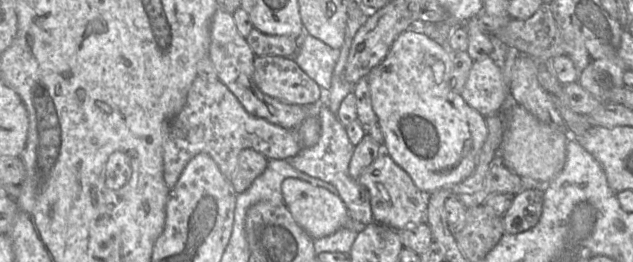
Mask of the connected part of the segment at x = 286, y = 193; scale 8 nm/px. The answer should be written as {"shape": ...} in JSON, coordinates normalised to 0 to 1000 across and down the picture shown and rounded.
{"shape":[[[471,679],[450,683],[444,706],[447,775],[469,855],[494,912],[506,912],[543,870],[550,798],[532,733],[498,710]]]}

